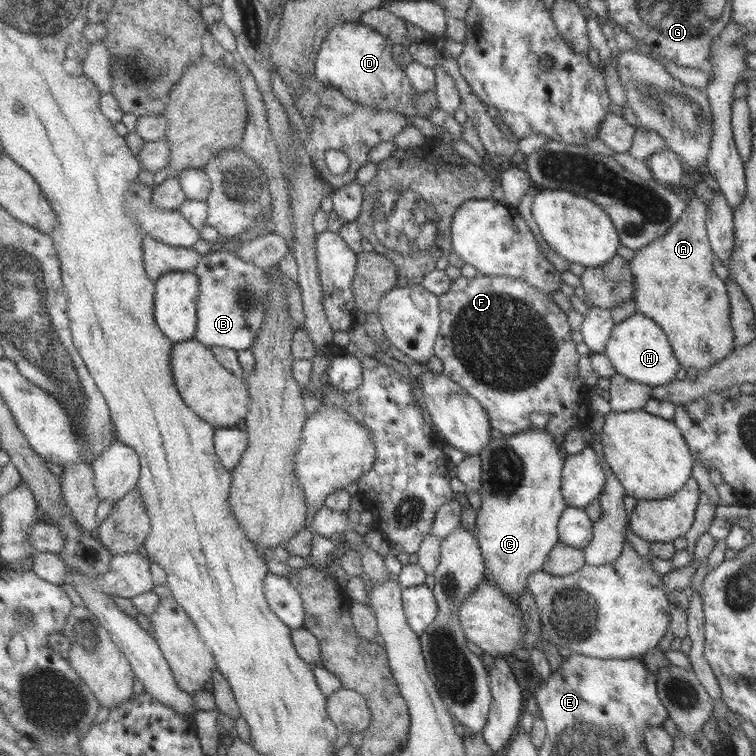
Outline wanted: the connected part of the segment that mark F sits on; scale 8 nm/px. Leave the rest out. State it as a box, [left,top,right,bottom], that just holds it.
[435,276,592,458]

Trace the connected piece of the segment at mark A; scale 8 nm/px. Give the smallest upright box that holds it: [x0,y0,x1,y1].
[628,188,734,371]

